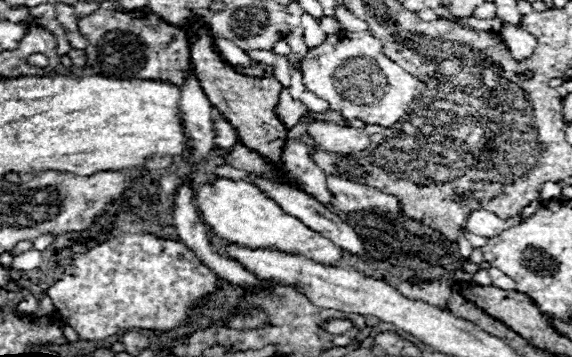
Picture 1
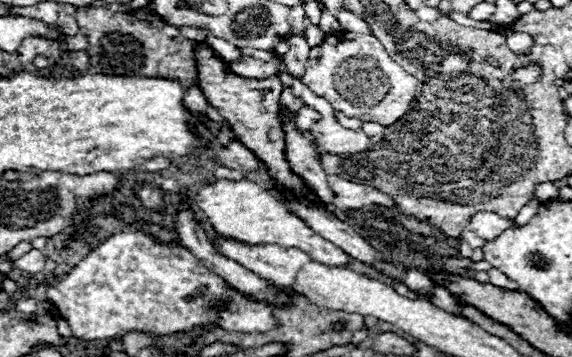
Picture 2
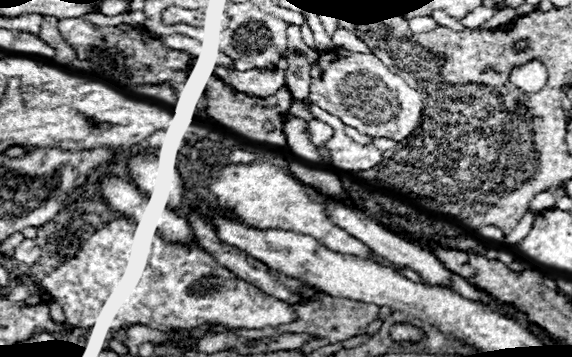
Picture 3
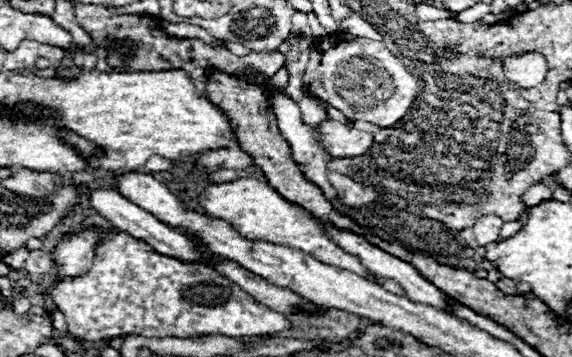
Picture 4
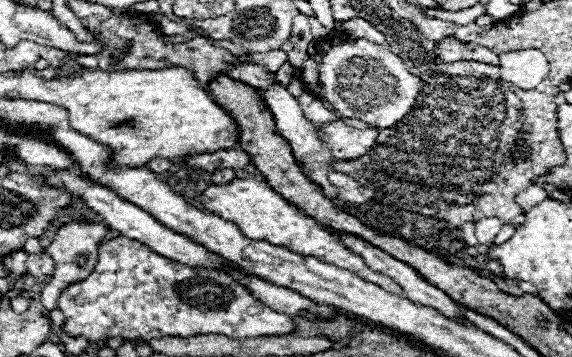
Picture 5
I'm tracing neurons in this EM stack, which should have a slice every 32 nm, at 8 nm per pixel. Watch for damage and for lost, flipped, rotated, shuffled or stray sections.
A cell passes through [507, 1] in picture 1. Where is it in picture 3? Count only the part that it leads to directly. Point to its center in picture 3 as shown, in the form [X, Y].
[507, 15]

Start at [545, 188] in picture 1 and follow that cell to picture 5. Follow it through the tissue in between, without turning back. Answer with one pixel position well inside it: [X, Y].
[535, 194]

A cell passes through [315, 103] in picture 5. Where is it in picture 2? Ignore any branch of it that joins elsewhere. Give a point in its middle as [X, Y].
[309, 118]

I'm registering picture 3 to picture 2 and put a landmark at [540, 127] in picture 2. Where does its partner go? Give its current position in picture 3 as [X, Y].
[543, 136]

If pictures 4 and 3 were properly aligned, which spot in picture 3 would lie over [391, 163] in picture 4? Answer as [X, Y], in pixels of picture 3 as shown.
[399, 177]

